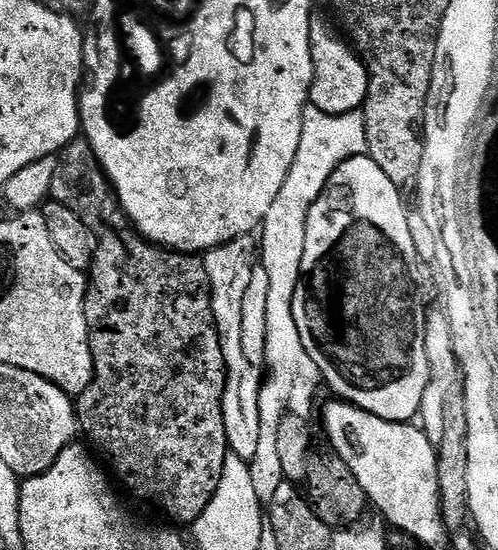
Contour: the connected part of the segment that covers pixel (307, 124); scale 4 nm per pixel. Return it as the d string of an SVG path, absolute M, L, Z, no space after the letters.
M314 105L305 106L298 152L294 156L286 182L282 184L282 190L278 192L274 204L270 204L270 212L266 212L264 217L264 239L259 239L258 246L262 251L262 263L270 276L264 345L266 373L259 394L260 442L257 455L250 461L250 478L255 489L260 492L271 491L276 483L284 478L282 460L278 460L278 432L281 420L287 412L293 410L309 417L312 400L323 383L318 364L310 359L309 353L302 345L302 336L298 336L298 324L294 324L292 315L294 292L300 282L308 213L326 188L332 173L348 158L364 156L367 152L368 141L363 113L327 114Z

